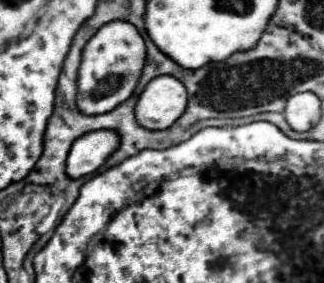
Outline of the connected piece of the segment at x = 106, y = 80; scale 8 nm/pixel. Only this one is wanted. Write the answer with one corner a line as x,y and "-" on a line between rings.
115,20
99,28
99,32
85,44
77,74
77,108
87,114
105,114
125,102
141,78
145,64
145,42
137,28
125,20

